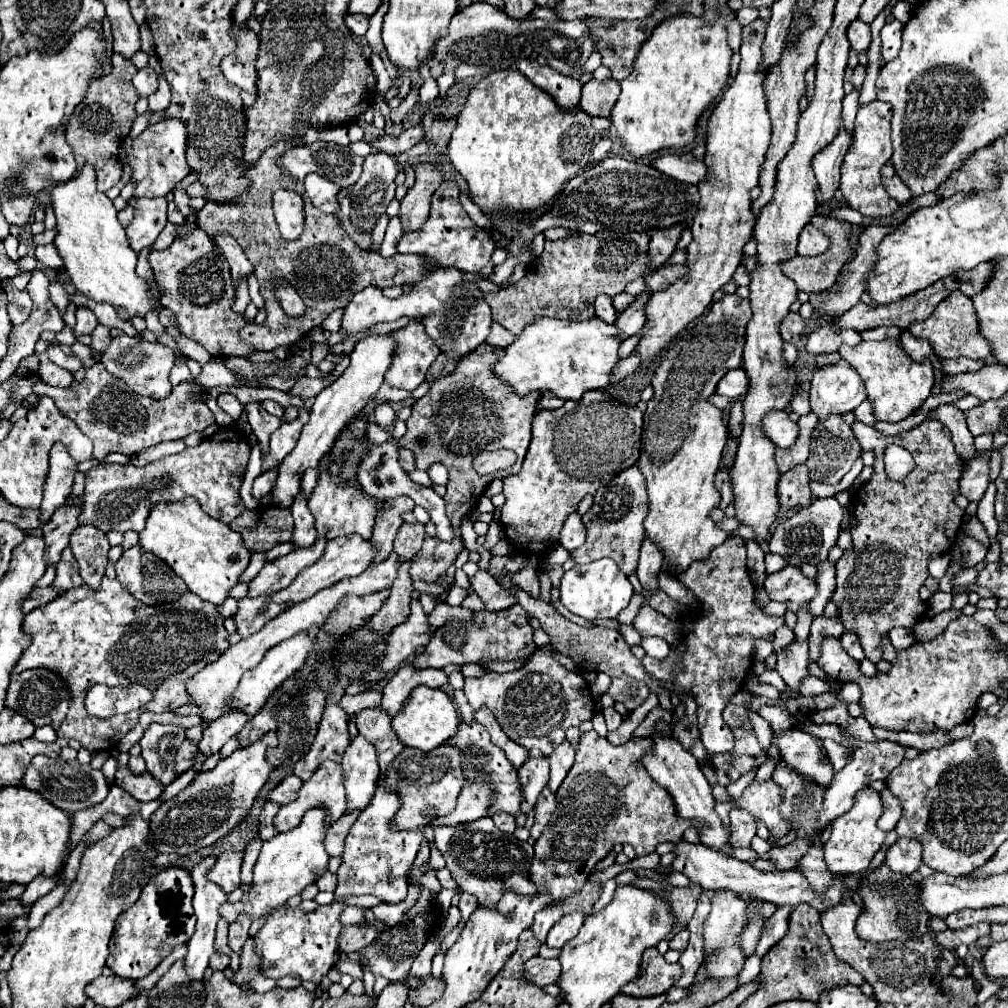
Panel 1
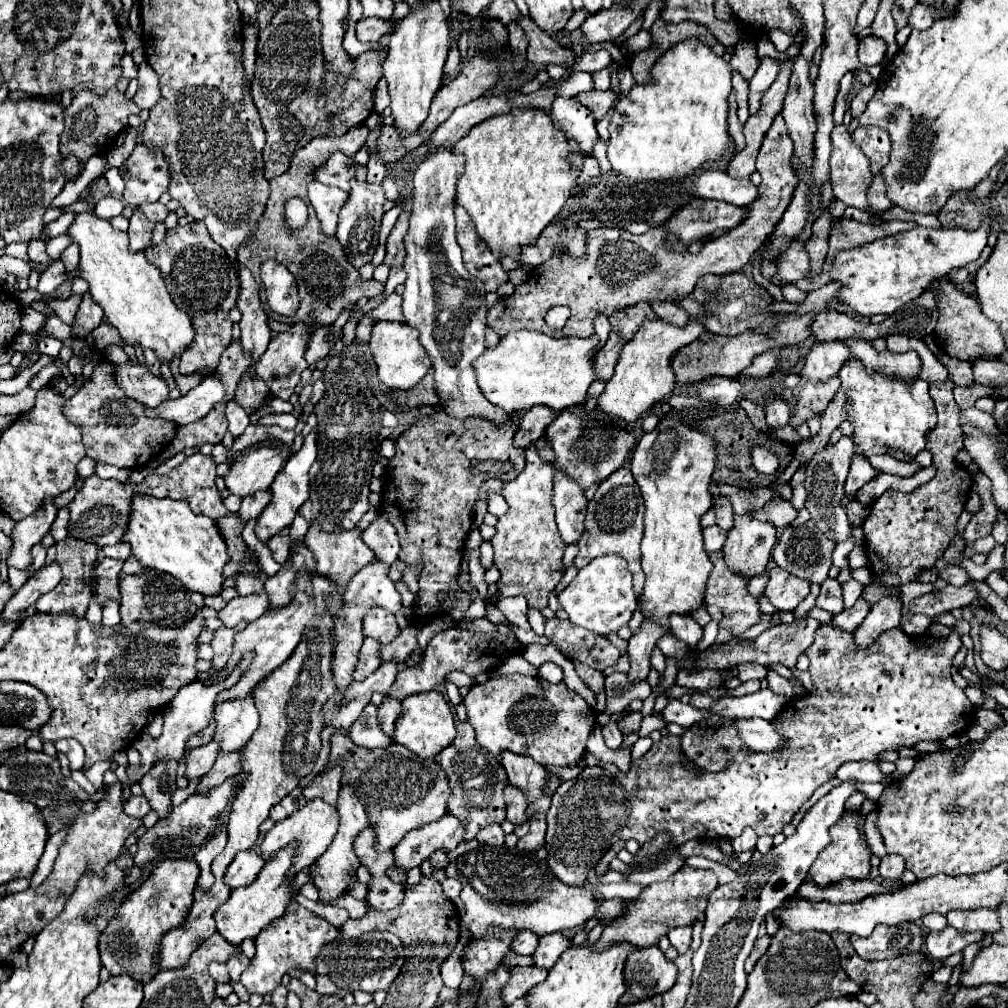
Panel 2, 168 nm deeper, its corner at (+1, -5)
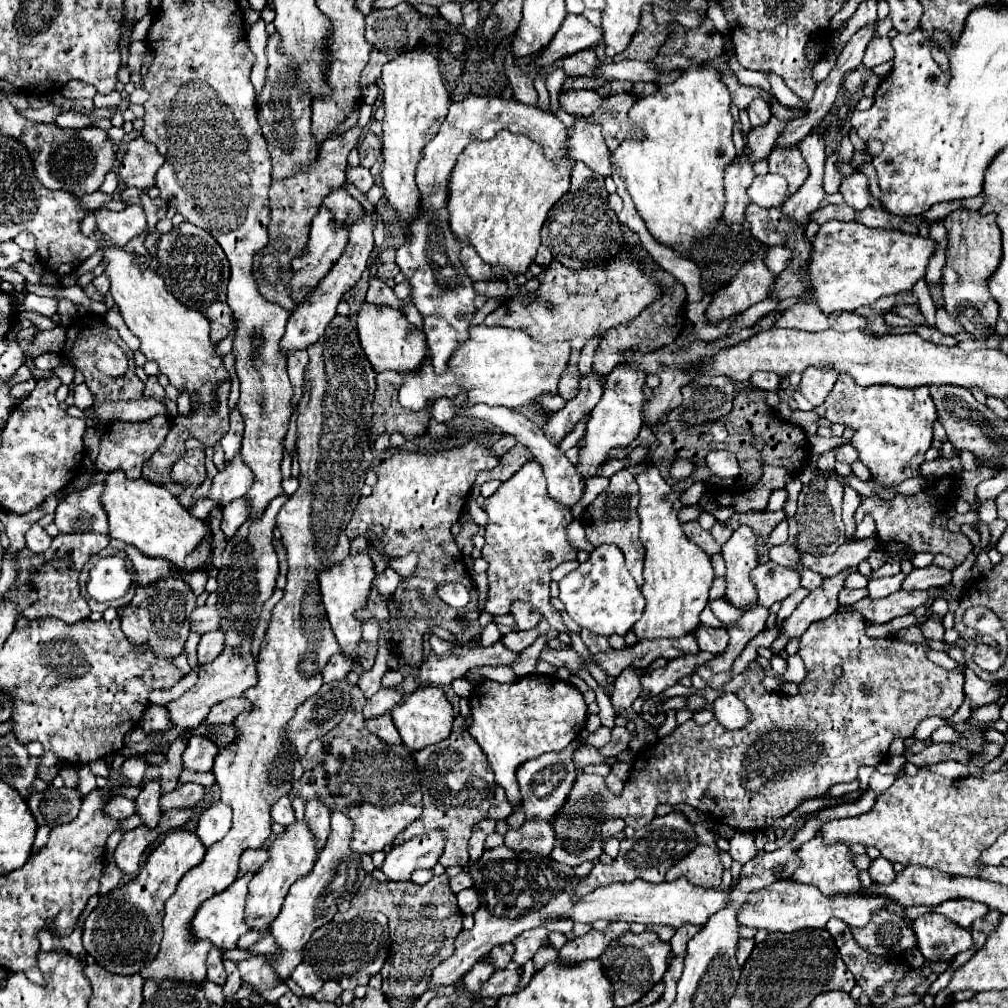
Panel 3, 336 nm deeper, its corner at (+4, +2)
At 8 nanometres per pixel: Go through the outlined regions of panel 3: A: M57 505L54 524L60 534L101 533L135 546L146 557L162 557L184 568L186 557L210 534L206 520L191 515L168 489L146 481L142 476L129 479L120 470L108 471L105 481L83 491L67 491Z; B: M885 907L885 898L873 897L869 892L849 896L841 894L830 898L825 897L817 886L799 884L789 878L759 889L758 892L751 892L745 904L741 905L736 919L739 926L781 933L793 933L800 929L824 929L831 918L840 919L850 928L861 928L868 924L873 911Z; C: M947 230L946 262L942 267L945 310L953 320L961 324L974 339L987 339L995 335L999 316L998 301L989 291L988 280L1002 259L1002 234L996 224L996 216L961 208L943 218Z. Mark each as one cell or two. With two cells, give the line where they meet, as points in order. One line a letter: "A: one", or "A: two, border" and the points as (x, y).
A: two, border (102, 481), (103, 487), (100, 492), (100, 503), (106, 514), (108, 533)
B: one
C: one

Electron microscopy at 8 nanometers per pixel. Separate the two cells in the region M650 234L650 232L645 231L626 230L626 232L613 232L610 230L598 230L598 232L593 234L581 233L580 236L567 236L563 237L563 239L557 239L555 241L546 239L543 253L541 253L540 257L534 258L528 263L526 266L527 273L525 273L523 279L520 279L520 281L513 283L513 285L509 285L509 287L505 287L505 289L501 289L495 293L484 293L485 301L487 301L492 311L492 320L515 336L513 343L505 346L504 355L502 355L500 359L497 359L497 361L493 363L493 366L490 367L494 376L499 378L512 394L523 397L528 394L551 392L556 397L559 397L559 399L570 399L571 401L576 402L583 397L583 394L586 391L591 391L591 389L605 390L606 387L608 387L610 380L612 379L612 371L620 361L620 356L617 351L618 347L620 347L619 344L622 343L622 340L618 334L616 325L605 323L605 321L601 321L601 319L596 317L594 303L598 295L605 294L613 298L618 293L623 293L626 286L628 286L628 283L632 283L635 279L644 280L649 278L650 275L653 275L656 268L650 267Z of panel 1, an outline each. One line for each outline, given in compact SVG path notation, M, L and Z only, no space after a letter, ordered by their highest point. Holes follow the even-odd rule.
M598 230L593 234L581 233L580 236L567 236L555 241L546 239L543 253L528 263L527 273L523 279L495 293L484 293L485 301L492 311L492 320L516 336L521 334L526 324L541 317L569 321L594 319L596 316L594 303L598 295L605 294L613 298L618 293L623 293L628 283L632 283L635 279L649 278L656 271L656 268L650 267L650 234L645 231Z
M596 316L586 321L541 317L526 324L490 370L512 394L523 397L551 392L559 399L576 402L586 391L608 387L612 371L620 361L617 351L621 343L617 326Z

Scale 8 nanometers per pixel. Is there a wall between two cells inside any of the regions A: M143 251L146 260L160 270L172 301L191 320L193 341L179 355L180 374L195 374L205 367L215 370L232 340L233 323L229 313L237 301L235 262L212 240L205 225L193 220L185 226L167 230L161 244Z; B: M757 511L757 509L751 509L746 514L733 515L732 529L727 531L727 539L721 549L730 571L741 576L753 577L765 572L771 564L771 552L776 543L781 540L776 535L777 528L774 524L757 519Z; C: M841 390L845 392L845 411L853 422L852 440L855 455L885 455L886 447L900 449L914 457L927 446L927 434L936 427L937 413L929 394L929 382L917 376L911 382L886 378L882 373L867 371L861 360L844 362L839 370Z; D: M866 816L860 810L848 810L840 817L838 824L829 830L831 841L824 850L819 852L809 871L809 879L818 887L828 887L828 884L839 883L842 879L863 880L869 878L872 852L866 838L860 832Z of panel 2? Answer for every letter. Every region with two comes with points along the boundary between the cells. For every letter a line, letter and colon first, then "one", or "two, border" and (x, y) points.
A: one
B: one
C: one
D: one

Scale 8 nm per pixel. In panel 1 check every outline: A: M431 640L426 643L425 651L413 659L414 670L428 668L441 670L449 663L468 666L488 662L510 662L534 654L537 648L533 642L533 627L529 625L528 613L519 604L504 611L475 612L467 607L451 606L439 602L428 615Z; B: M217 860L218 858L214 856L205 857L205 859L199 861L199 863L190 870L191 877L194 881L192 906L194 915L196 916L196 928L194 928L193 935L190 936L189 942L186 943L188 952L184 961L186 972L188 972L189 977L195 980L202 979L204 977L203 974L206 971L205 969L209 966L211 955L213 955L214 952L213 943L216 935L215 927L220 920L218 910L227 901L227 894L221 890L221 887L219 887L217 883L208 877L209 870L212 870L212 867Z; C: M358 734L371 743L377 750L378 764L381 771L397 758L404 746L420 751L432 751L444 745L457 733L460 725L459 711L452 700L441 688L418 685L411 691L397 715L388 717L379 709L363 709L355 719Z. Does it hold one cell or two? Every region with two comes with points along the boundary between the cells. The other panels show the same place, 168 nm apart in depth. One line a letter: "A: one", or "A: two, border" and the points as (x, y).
A: two, border (476, 612), (470, 619), (449, 620), (432, 633)
B: one
C: two, border (392, 719), (391, 727), (404, 745)

